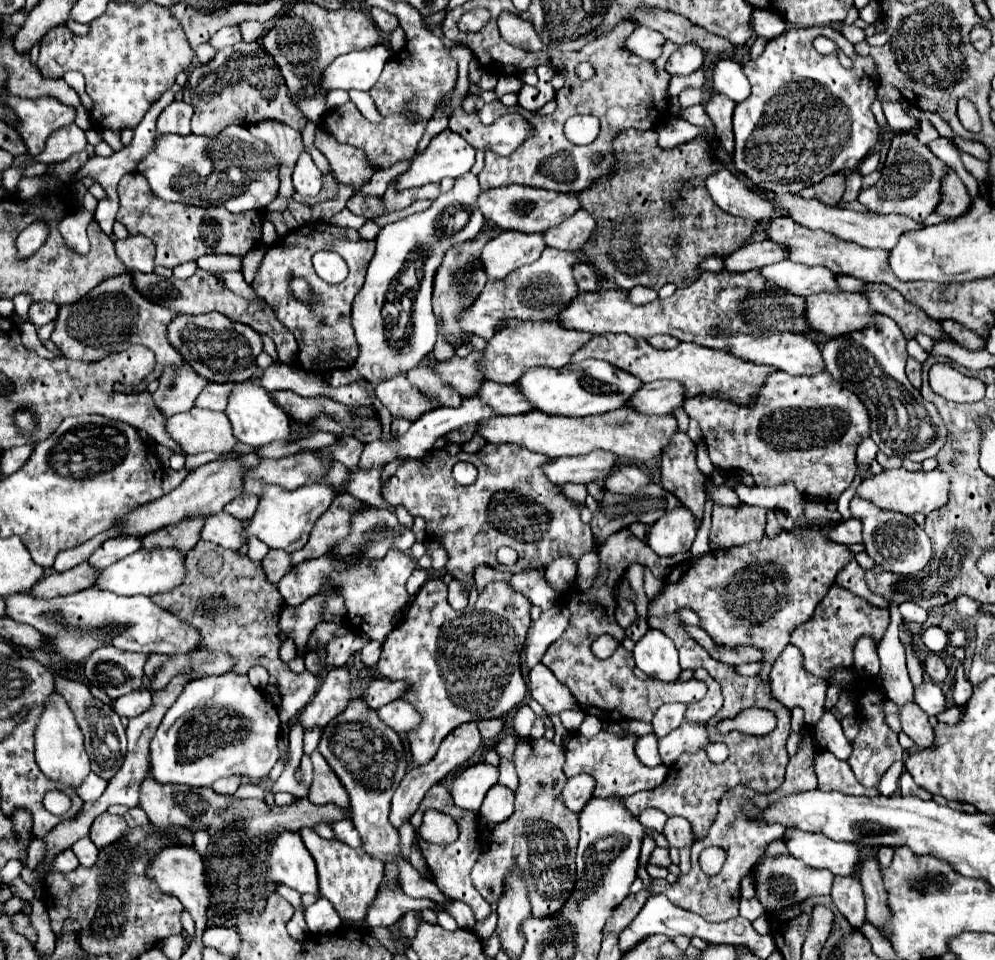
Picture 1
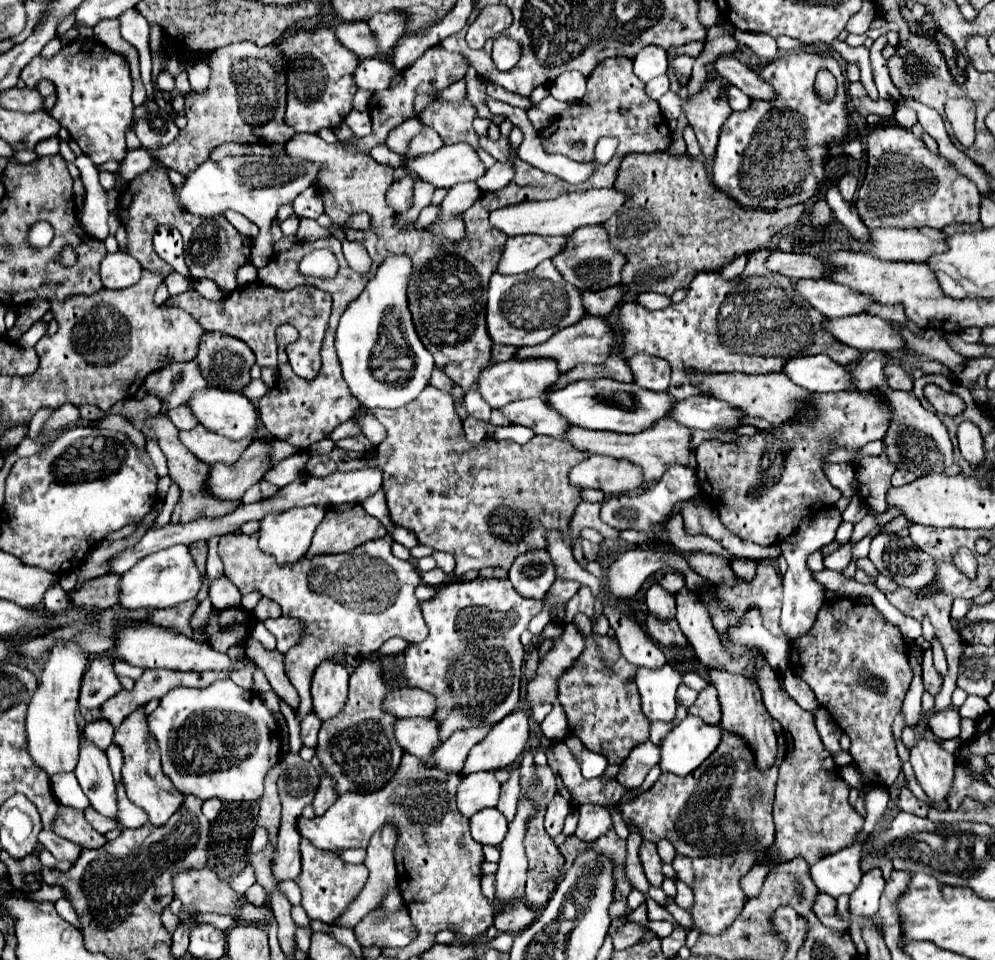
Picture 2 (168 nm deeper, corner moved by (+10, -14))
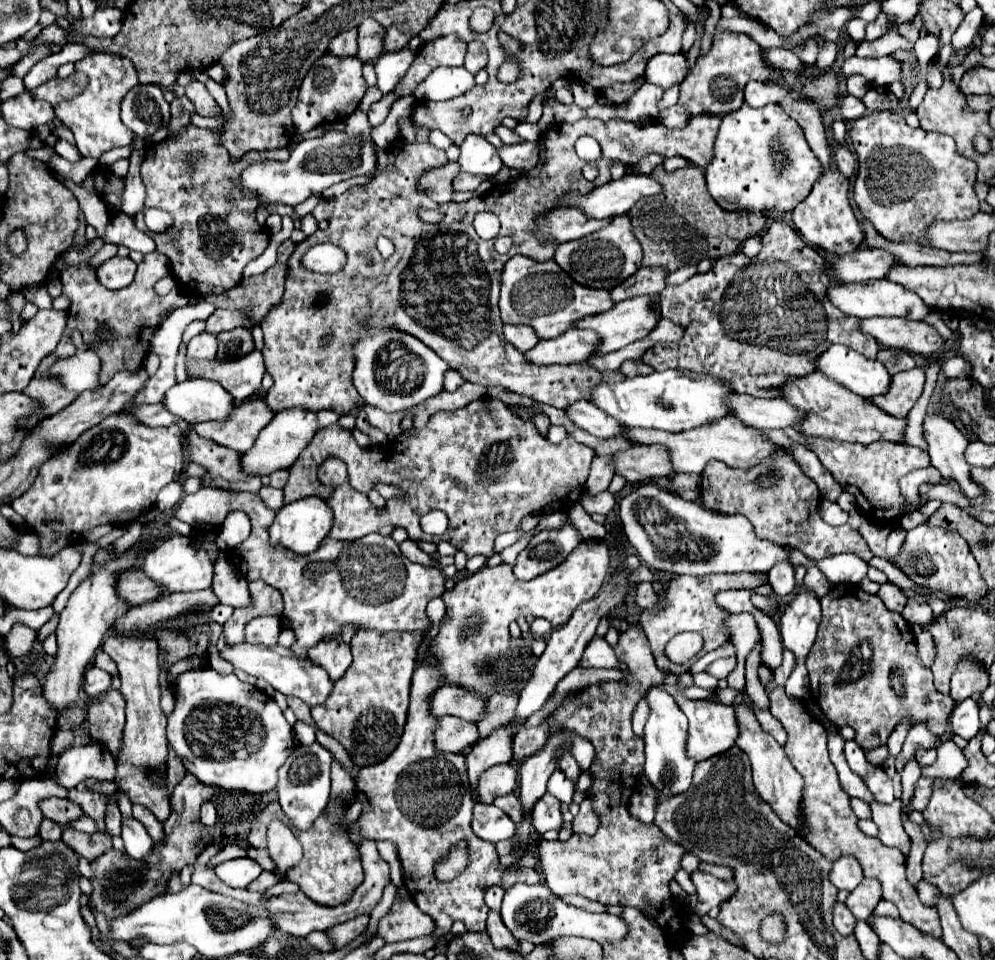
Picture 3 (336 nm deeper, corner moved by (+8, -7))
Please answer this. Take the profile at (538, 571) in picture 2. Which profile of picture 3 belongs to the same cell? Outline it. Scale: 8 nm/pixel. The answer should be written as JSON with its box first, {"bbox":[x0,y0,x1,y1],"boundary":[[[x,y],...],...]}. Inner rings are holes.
{"bbox":[514,521,580,581],"boundary":[[[570,521],[560,529],[542,531],[534,535],[528,547],[518,555],[514,565],[514,575],[522,581],[534,579],[558,567],[562,561],[566,561],[566,557],[572,553],[572,549],[578,543],[580,543],[580,533]],[[554,535],[562,535],[562,545],[554,545]]]}

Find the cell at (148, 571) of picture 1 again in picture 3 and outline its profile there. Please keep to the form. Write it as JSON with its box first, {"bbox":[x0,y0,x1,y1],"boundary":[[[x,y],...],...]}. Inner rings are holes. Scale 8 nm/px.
{"bbox":[140,535,214,593],"boundary":[[[172,535],[170,539],[158,541],[156,545],[152,545],[144,553],[140,569],[146,573],[146,577],[150,577],[154,583],[158,583],[164,589],[164,593],[210,589],[212,575],[214,575],[214,567],[210,563],[206,551],[200,545],[196,545],[194,539],[184,537],[184,535]]]}

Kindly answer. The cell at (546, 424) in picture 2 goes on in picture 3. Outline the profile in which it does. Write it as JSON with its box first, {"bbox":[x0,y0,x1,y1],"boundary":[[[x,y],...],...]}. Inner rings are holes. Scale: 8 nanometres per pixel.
{"bbox":[564,401,624,439],"boundary":[[[576,401],[574,405],[568,405],[564,413],[576,427],[600,439],[610,439],[624,431],[624,427],[616,419],[608,417],[604,411],[594,407],[590,401]]]}

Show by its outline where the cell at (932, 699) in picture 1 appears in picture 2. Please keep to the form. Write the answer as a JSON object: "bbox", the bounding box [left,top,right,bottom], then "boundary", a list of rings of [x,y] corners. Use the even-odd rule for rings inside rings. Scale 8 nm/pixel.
{"bbox":[926,708,962,738],"boundary":[[[948,708],[944,712],[938,712],[938,714],[930,714],[926,716],[928,720],[928,726],[930,730],[938,736],[938,738],[958,738],[960,734],[960,722],[962,722],[962,716],[958,714],[958,710],[954,708]]]}

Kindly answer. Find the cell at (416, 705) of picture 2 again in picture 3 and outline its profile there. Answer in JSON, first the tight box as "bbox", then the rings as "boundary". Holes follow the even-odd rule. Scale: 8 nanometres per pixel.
{"bbox":[430,685,486,721],"boundary":[[[440,685],[430,697],[430,713],[438,715],[454,715],[466,721],[476,721],[484,709],[486,701],[478,699],[474,693],[468,693],[462,687]]]}

